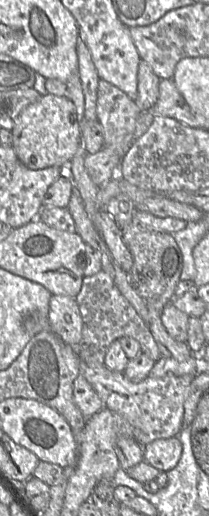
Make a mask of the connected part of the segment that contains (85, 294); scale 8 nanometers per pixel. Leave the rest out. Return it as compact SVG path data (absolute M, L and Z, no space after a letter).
M101 270L93 276L84 277L82 288L75 298L83 321L82 340L77 347L72 347L79 360L92 367L104 365L109 346L122 337L137 340L141 350L155 362L162 355L147 324L138 315L133 306L123 297L115 286L112 277Z

